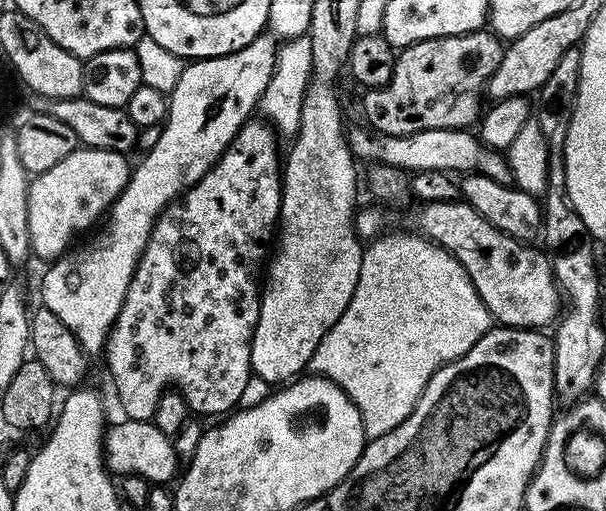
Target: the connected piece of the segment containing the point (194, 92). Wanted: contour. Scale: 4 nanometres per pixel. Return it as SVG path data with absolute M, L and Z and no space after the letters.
M263 33L239 51L217 55L215 59L187 62L174 90L168 95L168 114L160 133L160 141L156 141L156 145L152 145L152 149L141 156L138 167L136 163L131 170L126 187L109 208L108 218L105 220L106 228L95 237L94 243L80 248L79 251L70 249L47 266L50 268L42 279L41 302L52 309L52 313L56 313L60 321L64 321L66 328L78 339L83 351L105 352L110 327L124 305L128 285L150 239L154 223L171 203L185 195L190 187L196 186L204 173L211 171L215 161L237 137L238 130L253 116L250 114L253 111L255 114L262 102L264 89L268 89L268 81L272 81L272 69L276 65L279 46L279 40L274 40L270 33Z

